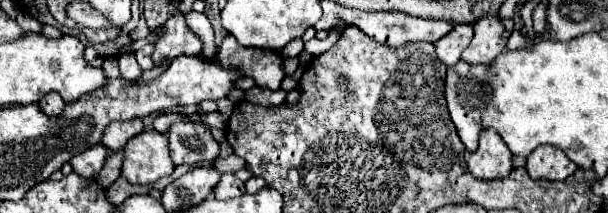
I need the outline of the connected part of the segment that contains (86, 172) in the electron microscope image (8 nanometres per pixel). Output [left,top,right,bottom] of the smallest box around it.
[70,144,108,178]

